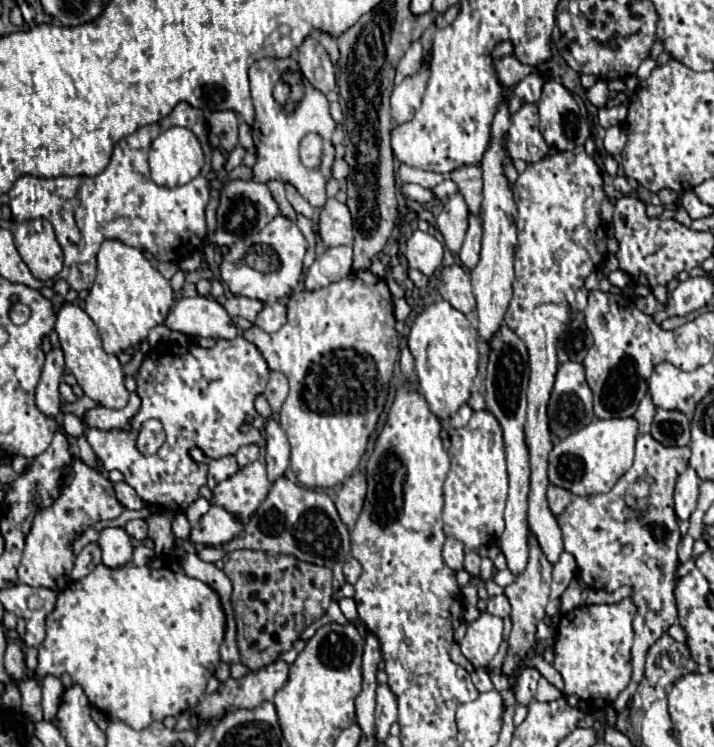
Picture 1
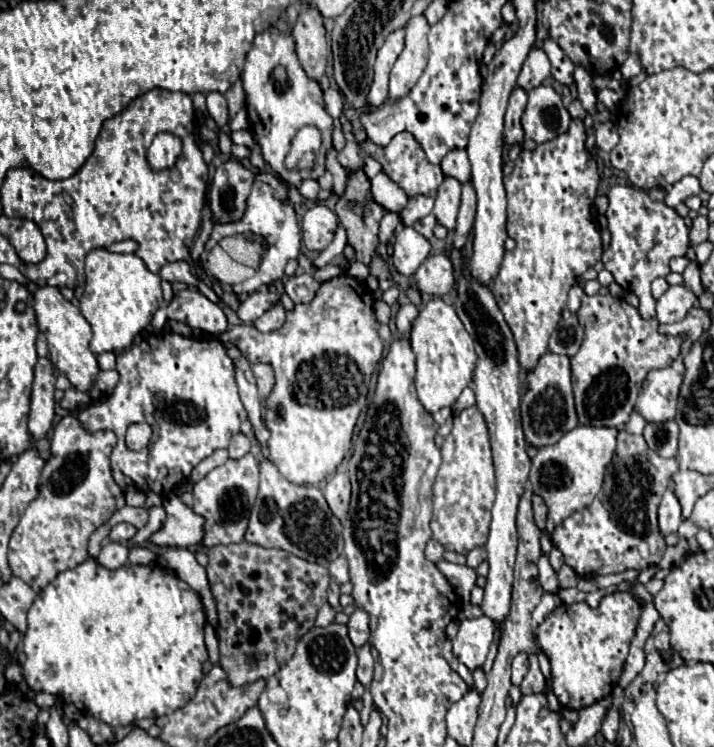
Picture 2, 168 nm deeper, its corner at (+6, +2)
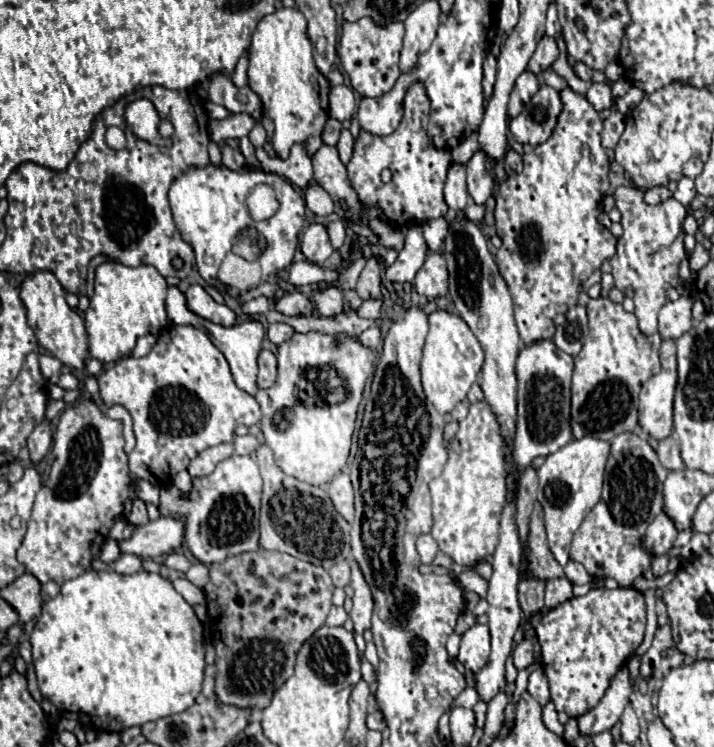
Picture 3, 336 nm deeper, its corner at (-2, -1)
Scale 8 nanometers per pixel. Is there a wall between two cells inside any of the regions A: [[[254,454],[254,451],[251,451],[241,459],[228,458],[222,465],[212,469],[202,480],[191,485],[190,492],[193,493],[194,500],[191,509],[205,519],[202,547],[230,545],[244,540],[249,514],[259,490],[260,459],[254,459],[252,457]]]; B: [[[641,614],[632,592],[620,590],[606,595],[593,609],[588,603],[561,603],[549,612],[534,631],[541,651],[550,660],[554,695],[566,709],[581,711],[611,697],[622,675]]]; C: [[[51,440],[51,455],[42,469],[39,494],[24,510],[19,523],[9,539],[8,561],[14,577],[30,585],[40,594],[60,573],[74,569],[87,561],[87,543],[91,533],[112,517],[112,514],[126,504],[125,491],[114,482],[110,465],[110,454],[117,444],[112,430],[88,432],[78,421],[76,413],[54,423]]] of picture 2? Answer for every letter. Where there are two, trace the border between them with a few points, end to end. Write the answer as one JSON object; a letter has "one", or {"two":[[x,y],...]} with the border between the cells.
{"A":"one","B":"one","C":"one"}

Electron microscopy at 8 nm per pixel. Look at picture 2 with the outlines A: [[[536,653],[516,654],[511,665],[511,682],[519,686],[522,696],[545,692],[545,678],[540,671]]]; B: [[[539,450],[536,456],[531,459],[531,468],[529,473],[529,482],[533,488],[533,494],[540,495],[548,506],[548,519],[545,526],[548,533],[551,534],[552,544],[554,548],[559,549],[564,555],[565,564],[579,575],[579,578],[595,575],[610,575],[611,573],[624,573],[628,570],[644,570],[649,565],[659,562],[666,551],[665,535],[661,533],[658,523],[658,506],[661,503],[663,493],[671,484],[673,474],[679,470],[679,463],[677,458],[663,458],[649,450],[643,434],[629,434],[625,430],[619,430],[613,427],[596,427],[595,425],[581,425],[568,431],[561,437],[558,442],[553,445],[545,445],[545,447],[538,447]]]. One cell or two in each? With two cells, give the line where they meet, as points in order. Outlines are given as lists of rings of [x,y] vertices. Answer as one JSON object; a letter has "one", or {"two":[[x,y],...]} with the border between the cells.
{"A":{"two":[[528,655],[528,668],[521,683],[518,685]]},"B":{"two":[[619,430],[615,453],[605,468],[602,487],[588,505],[564,518],[551,534]]}}

